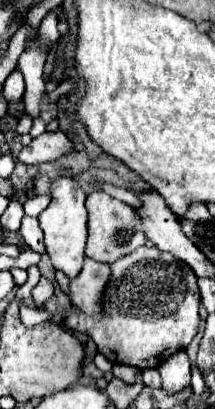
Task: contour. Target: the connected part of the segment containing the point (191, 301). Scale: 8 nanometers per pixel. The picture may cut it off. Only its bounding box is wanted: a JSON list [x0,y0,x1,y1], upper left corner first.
[65,247,199,369]

